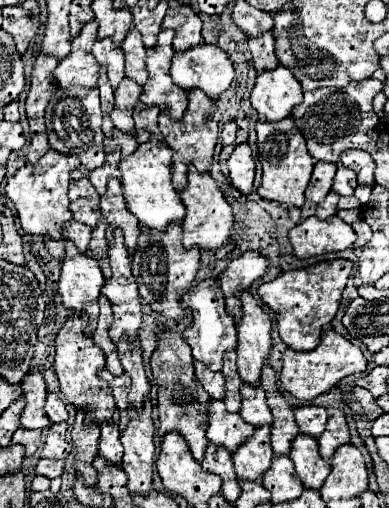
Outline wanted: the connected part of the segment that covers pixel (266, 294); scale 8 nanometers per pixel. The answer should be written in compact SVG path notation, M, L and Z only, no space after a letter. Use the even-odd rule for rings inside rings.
M330 260L330 262L320 262L320 264L314 264L314 266L302 268L302 270L284 272L284 274L280 274L278 278L260 284L258 294L260 294L262 302L268 304L270 310L276 314L280 338L284 340L284 344L286 344L288 348L294 348L294 350L314 350L314 348L318 346L322 328L324 328L324 326L336 316L336 312L338 312L340 298L342 298L342 290L344 290L344 286L346 286L348 278L350 278L350 272L352 272L352 262L350 262L350 260Z

